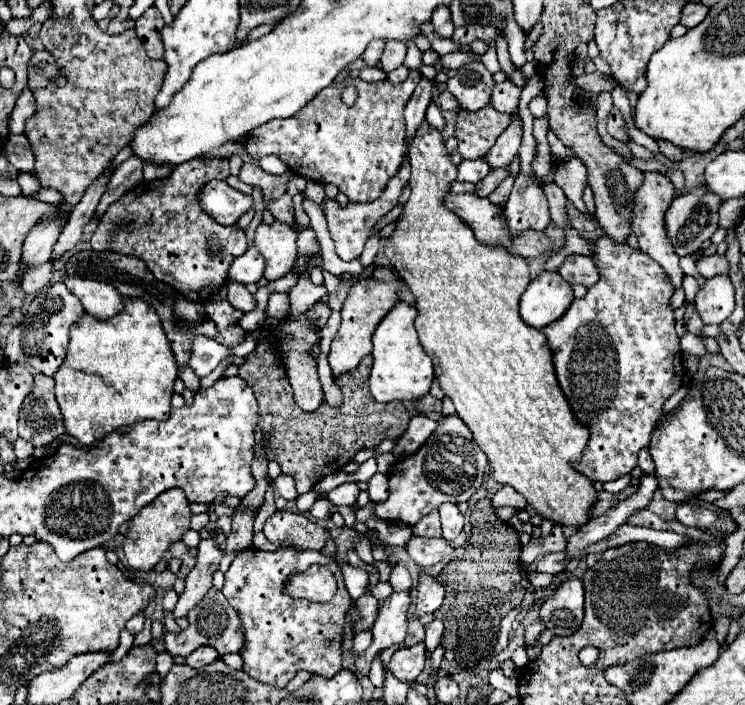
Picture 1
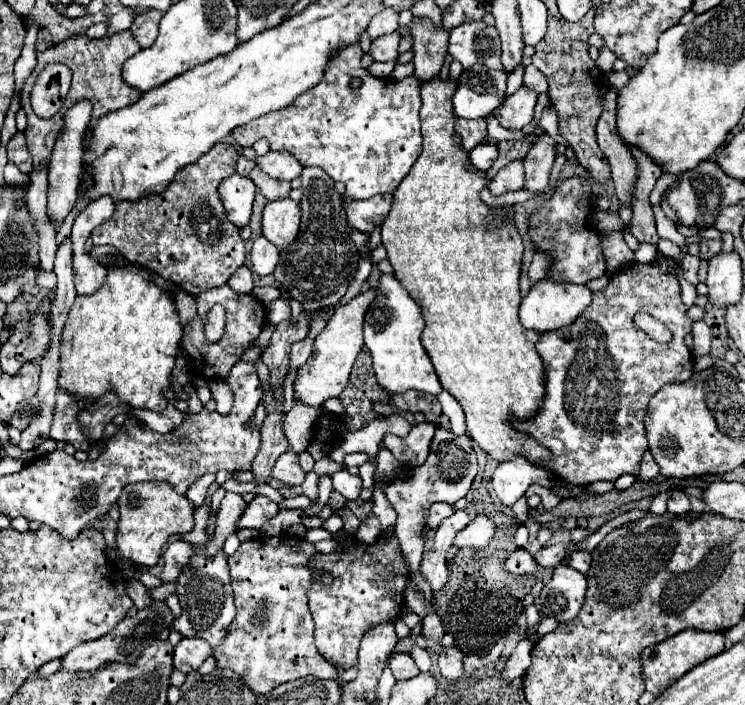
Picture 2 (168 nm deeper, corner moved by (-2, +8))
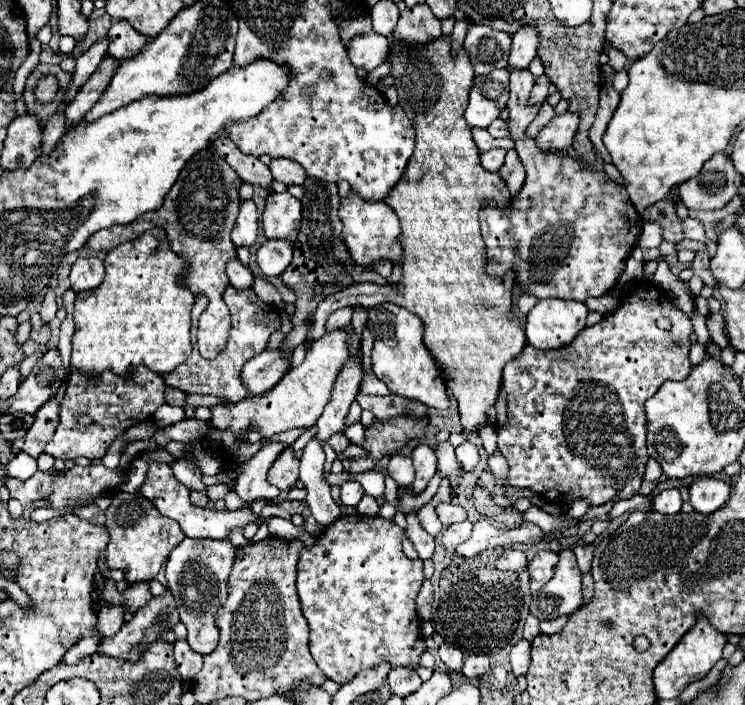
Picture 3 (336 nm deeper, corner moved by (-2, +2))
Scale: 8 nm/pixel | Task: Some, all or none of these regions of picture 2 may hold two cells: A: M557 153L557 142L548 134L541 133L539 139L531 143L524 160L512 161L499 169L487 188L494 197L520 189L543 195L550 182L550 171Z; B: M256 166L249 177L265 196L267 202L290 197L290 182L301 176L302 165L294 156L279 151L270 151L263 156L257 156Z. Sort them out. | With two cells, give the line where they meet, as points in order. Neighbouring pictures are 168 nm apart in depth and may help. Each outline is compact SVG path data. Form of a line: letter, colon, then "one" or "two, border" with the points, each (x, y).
A: two, border (521, 160), (524, 172), (521, 189)
B: two, border (256, 165), (266, 174), (289, 182)

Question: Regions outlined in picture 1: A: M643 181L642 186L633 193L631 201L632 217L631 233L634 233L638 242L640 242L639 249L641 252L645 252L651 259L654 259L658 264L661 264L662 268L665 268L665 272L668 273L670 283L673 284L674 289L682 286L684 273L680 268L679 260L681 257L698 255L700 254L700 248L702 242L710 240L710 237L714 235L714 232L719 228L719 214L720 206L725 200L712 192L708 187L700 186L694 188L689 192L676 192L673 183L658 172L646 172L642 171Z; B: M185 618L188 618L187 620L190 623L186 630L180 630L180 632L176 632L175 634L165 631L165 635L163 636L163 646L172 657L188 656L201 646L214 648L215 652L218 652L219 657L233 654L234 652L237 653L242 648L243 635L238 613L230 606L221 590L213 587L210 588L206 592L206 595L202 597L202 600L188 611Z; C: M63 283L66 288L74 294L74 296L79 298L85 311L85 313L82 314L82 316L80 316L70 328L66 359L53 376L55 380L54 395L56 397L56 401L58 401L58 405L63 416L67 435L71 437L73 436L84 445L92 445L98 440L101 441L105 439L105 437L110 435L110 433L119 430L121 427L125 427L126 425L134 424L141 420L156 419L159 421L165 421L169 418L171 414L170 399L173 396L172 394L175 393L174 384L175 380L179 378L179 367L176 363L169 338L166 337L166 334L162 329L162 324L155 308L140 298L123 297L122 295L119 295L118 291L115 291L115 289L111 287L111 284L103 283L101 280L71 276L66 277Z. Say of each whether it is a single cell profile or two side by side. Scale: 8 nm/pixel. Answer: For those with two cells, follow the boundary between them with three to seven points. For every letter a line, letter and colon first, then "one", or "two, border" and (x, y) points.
A: two, border (677, 193), (672, 198), (665, 212), (664, 221), (667, 236), (675, 251), (681, 256)
B: one
C: two, border (123, 297), (121, 300), (122, 308), (109, 317), (100, 318), (87, 312), (85, 313)

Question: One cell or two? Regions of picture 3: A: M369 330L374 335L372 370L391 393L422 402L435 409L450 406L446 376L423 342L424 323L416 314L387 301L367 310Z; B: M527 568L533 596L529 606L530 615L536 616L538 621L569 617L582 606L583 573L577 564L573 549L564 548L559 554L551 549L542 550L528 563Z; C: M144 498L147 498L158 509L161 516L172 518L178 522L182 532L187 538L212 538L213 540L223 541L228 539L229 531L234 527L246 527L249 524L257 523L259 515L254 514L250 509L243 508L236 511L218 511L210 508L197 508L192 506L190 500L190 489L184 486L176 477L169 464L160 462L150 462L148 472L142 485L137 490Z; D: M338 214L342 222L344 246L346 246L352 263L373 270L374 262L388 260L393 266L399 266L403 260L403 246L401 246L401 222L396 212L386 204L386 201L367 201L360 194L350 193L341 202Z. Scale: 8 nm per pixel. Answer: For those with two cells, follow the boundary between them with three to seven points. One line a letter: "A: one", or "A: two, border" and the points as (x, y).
A: one
B: two, border (559, 554), (557, 562), (553, 567), (553, 573), (535, 596)
C: one
D: one

